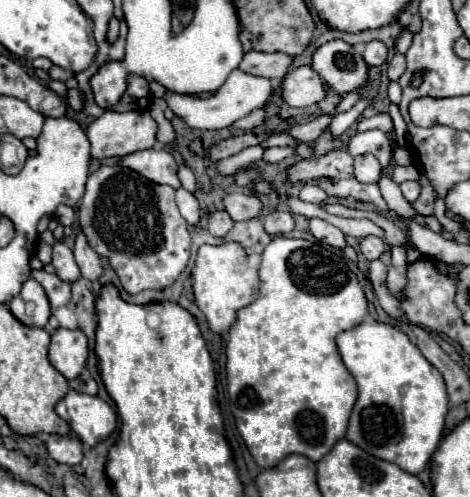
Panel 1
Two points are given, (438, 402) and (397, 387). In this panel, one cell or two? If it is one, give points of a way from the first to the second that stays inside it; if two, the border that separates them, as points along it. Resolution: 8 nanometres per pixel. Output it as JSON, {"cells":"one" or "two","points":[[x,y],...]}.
{"cells":"one","points":[[432,390],[410,375]]}

